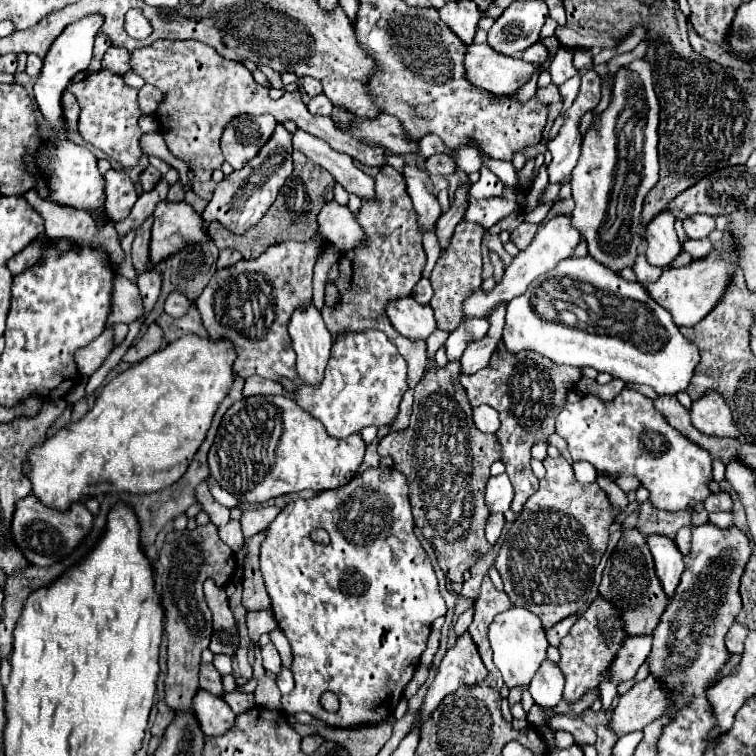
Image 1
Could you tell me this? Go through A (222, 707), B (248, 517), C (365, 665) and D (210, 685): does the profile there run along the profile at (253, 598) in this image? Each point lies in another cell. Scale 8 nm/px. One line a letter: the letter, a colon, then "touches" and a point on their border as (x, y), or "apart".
A: apart
B: touches (255, 533)
C: touches (261, 571)
D: apart

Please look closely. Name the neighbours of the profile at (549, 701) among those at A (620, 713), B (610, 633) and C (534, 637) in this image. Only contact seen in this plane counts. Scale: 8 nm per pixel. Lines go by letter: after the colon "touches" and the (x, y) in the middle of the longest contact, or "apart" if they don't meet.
A: apart
B: touches (562, 679)
C: touches (531, 681)

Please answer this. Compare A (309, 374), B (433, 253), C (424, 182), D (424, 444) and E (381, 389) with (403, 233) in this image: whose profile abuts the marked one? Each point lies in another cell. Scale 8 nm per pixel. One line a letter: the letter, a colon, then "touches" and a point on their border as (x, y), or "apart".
A: touches (326, 328)
B: touches (425, 255)
C: touches (412, 203)
D: touches (420, 380)
E: touches (389, 340)

